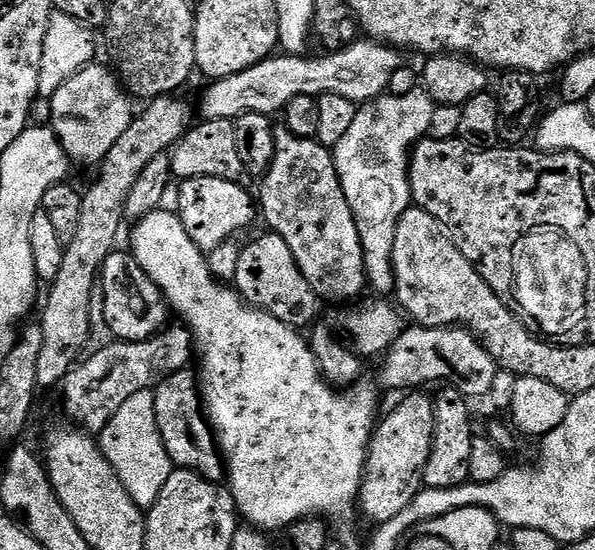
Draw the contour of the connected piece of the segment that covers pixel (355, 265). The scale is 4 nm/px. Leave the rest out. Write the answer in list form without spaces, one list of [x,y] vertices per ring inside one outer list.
[[[285,125],[275,126],[274,136],[276,157],[272,157],[272,165],[261,176],[262,188],[256,191],[261,218],[262,215],[266,218],[266,223],[270,226],[267,228],[273,234],[284,237],[288,249],[292,249],[292,257],[296,257],[296,265],[300,265],[300,273],[304,273],[304,278],[308,280],[308,285],[312,285],[319,300],[349,304],[359,298],[357,295],[362,290],[367,290],[368,284],[360,233],[356,233],[356,221],[352,217],[352,209],[348,209],[348,197],[344,197],[331,148],[322,146],[317,139],[296,137]]]

